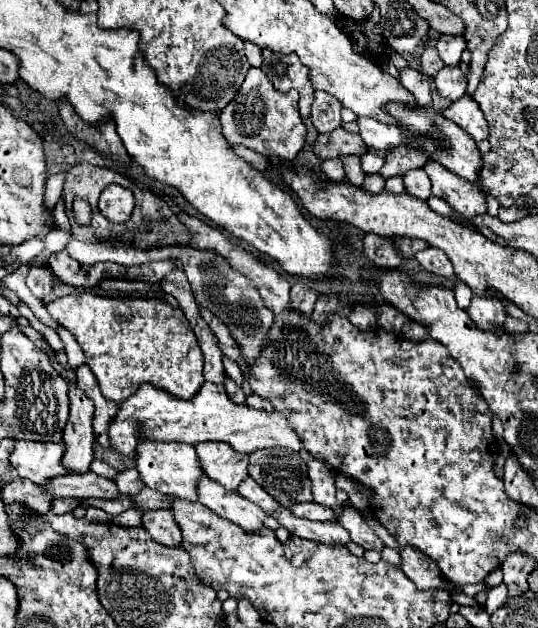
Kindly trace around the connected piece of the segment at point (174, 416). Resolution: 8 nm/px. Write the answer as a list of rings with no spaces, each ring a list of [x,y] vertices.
[[[205,382],[197,392],[197,396],[189,400],[175,398],[169,392],[157,390],[155,386],[141,384],[135,394],[131,394],[125,402],[121,402],[121,410],[117,418],[111,422],[109,428],[111,446],[129,458],[135,456],[137,446],[135,432],[151,432],[153,440],[187,442],[193,446],[205,440],[219,440],[227,442],[235,452],[241,454],[251,454],[255,450],[279,448],[279,446],[289,448],[293,452],[299,452],[303,448],[301,438],[295,434],[283,412],[263,412],[249,408],[247,404],[235,404],[227,396],[225,386],[213,382]]]

